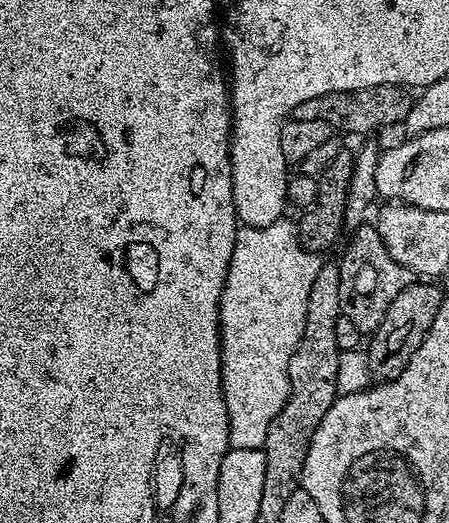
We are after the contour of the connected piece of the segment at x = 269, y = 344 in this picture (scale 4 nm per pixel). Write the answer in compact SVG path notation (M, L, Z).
M281 219L277 223L269 223L269 227L253 227L243 225L236 228L233 255L230 256L229 271L223 281L222 297L219 300L219 346L222 357L222 393L225 399L226 415L229 419L230 446L234 449L262 449L269 435L269 423L281 415L281 407L285 407L287 397L291 393L289 387L289 359L299 349L302 324L296 321L279 321L275 329L267 329L263 337L255 341L259 353L243 346L243 309L296 309L302 311L309 307L309 291L313 291L313 279L317 279L317 271L321 264L320 254L310 253L299 242L299 231L294 220Z

